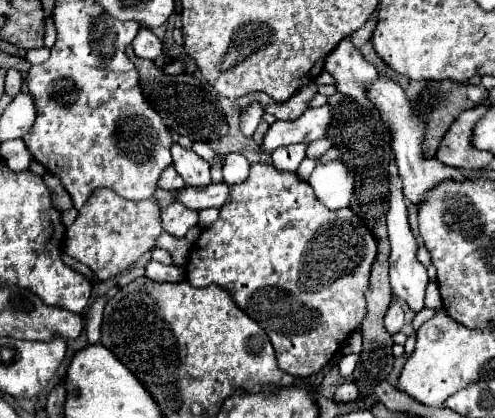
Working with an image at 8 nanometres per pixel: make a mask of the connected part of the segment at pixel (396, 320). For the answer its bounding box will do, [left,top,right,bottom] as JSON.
[384,297,404,335]

